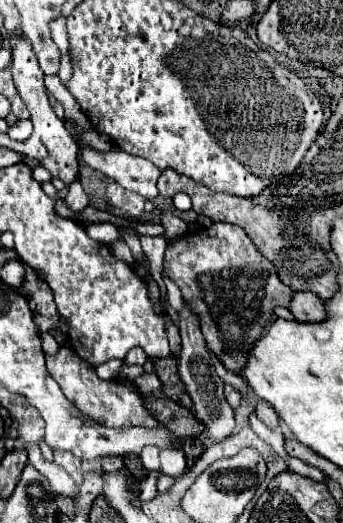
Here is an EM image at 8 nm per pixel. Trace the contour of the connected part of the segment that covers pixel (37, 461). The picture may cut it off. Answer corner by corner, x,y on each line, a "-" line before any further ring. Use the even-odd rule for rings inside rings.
25,444
25,450
29,452
29,462
49,480
53,492
57,492
61,496
69,496
71,500
79,498
79,488
77,488
75,480
59,464
45,460
39,444

